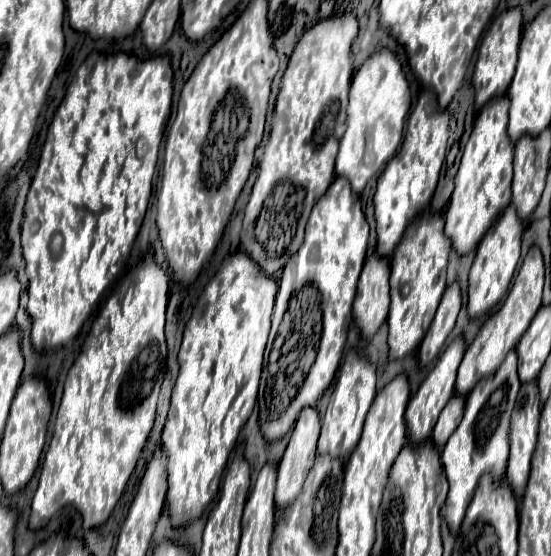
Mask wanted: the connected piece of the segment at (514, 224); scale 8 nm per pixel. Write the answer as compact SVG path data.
M509 205L477 247L477 255L475 255L475 261L469 271L469 291L467 291L469 319L479 319L479 317L487 315L507 295L507 289L511 285L513 273L515 273L519 257L521 257L521 235L523 235L523 221L519 221L515 207Z

